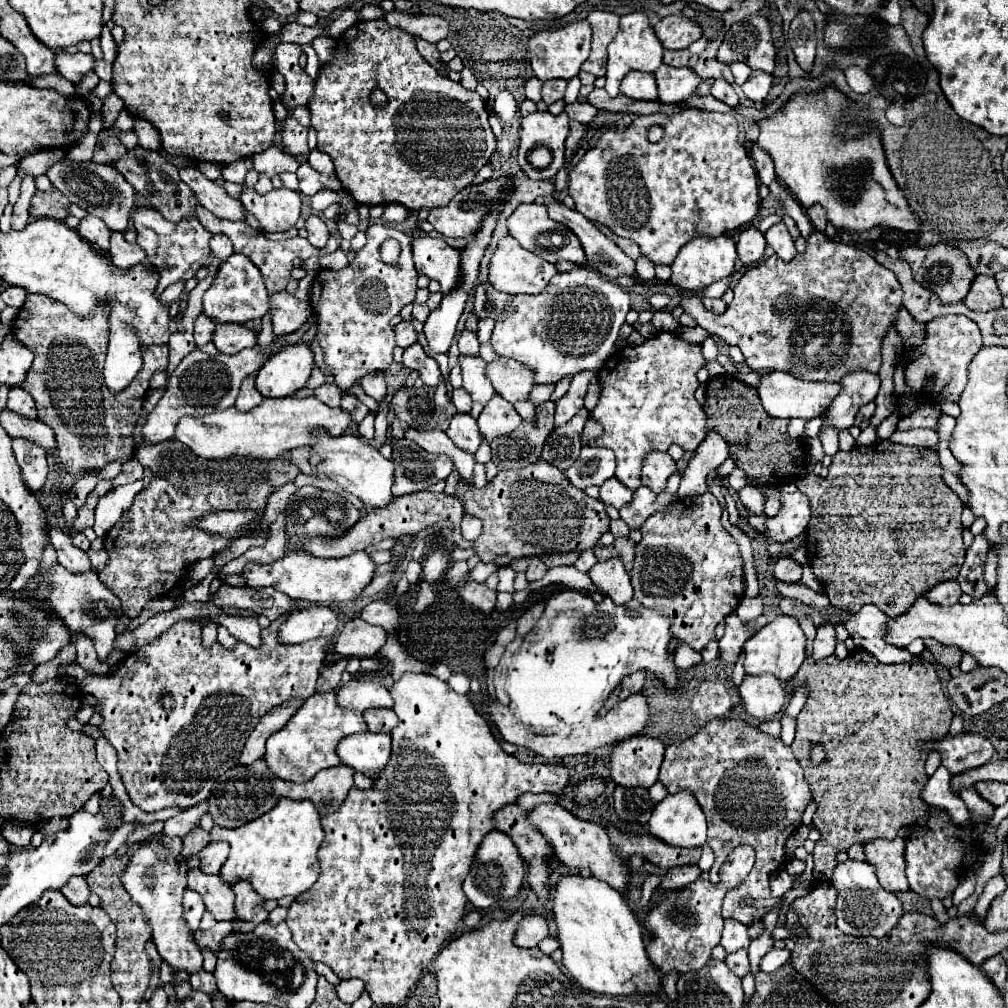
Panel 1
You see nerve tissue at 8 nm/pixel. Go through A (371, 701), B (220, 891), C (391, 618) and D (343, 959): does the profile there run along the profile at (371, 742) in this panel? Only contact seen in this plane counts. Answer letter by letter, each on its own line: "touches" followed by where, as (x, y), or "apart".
A: apart
B: apart
C: apart
D: touches (389, 756)

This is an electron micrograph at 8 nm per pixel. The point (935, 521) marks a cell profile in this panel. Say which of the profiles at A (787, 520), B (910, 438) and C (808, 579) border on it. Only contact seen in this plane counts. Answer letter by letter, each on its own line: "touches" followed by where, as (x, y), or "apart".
A: touches (810, 507)
B: touches (908, 445)
C: touches (815, 576)

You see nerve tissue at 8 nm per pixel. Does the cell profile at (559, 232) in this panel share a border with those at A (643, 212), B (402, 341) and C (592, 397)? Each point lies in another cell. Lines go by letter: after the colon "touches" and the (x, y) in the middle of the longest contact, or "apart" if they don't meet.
A: apart
B: apart
C: apart

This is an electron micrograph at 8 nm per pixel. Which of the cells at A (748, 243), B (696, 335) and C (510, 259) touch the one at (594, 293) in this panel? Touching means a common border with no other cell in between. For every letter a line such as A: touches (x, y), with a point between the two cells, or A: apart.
A: apart
B: apart
C: touches (538, 292)

